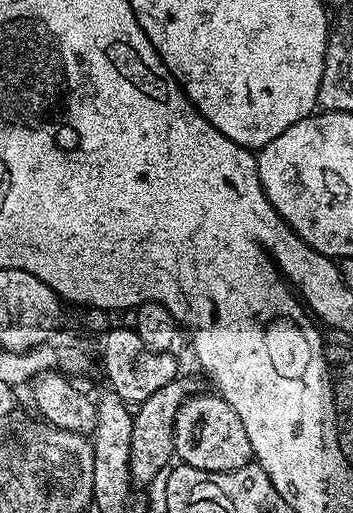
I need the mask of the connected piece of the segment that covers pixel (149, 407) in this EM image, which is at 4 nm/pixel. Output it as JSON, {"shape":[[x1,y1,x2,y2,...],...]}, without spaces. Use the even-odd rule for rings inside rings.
{"shape":[[179,377,168,381,168,385,160,385,160,389,156,389,156,393,152,393,152,397,148,397,148,401,137,404,136,410,133,412,132,447,130,449,130,478,134,480,135,484,150,483,158,474,161,476,171,466,172,460,175,458,174,422,176,413,182,402,198,390,196,380]]}

